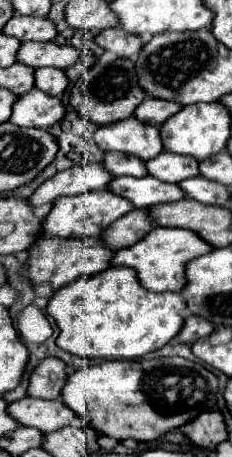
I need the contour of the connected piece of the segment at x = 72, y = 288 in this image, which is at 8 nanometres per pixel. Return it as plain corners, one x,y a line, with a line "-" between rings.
110,267
102,273
80,277
78,281
58,289
46,307
48,315
54,317
60,335
56,345
72,355
80,355
84,359
140,359
150,351
164,347
172,341
182,325
186,313
186,301
180,293
152,293
138,285
136,273
130,267

